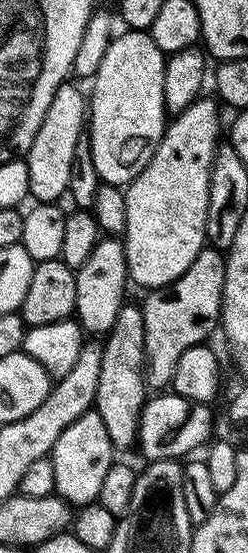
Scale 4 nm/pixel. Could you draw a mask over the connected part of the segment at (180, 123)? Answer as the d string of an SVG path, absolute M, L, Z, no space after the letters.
M203 97L197 99L183 115L177 116L167 126L166 136L160 141L144 173L140 173L140 177L135 179L125 192L127 229L124 242L128 269L131 280L135 284L139 283L140 286L146 287L147 292L158 291L184 277L184 273L192 269L192 261L196 261L196 257L200 257L200 253L208 245L206 226L208 225L209 178L212 177L213 161L224 135L221 110L223 111L223 108L217 98Z

